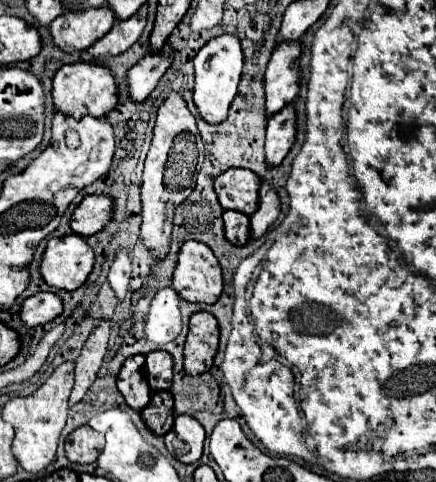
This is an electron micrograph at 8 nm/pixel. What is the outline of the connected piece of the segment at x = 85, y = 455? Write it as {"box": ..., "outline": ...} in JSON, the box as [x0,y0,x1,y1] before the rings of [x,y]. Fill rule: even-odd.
{"box":[65,426,105,464],"outline":[[[81,426],[67,436],[65,454],[71,462],[91,464],[97,460],[101,450],[105,448],[103,434],[95,432],[91,426]]]}

